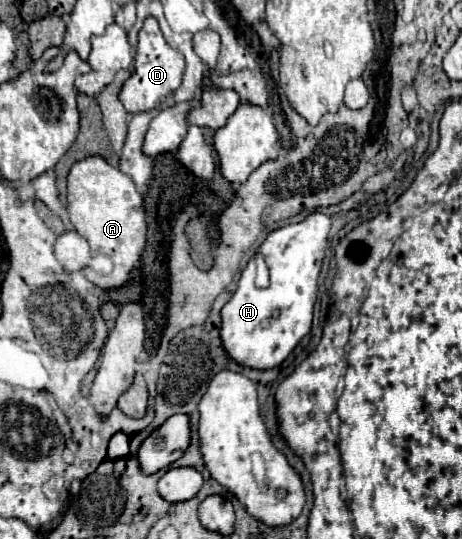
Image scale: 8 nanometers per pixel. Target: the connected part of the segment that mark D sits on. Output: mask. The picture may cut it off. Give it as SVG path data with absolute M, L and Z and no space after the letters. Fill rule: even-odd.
M154 17L144 19L144 27L138 31L138 49L134 55L134 73L124 83L120 91L120 101L128 113L142 113L150 111L156 105L160 105L178 85L182 83L184 73L184 57L176 49L172 49L158 27L158 21Z

